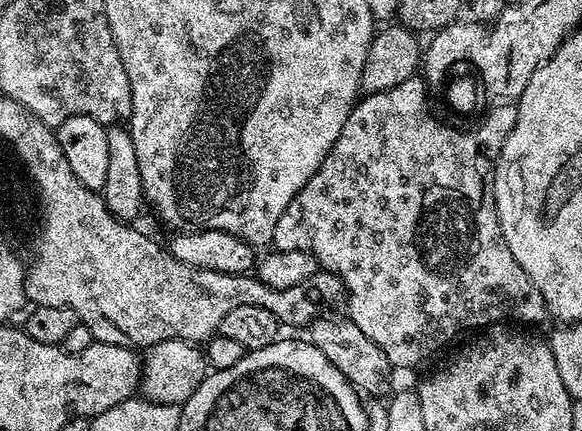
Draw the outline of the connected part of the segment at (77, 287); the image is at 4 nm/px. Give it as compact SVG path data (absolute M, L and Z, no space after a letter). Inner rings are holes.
M56 132L49 136L49 140L41 140L41 144L33 140L29 168L33 168L33 176L43 186L45 200L49 204L49 227L44 230L49 240L77 240L85 252L61 252L57 244L49 244L49 240L45 240L45 256L28 265L25 275L26 301L37 306L68 306L75 310L78 321L91 330L96 343L148 350L152 344L168 340L205 342L217 332L219 322L223 322L223 317L230 310L235 310L235 306L263 306L263 310L271 310L271 314L275 314L278 325L290 324L293 328L304 329L314 320L336 313L333 311L346 303L345 283L324 270L318 270L314 276L307 278L307 282L299 282L299 286L275 290L253 274L219 274L219 270L203 270L199 266L179 262L179 258L169 253L168 247L161 245L160 248L147 233L133 228L137 226L115 218L111 210L107 210L100 191L83 186L83 182L75 178L59 146Z

